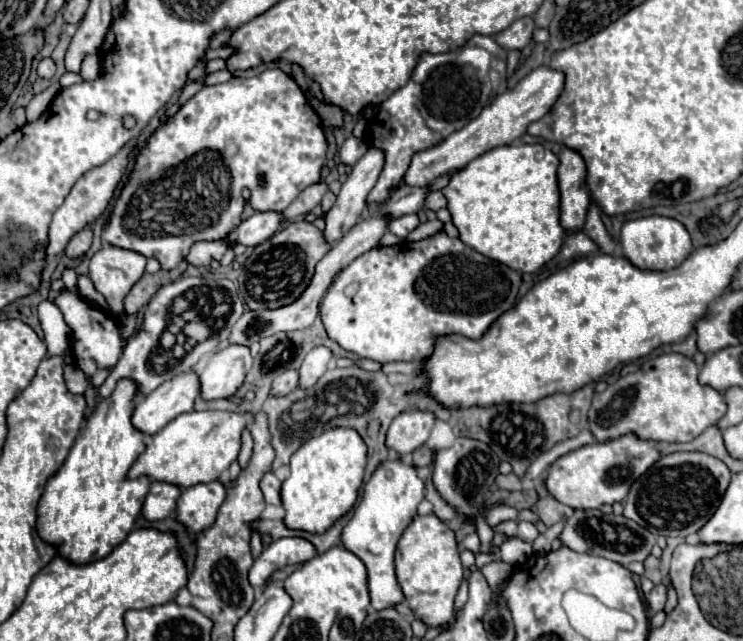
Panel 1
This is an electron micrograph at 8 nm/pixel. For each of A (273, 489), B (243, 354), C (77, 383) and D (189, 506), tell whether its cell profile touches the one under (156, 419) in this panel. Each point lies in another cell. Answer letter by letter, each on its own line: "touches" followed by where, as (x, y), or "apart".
A: apart
B: touches (199, 383)
C: apart
D: apart

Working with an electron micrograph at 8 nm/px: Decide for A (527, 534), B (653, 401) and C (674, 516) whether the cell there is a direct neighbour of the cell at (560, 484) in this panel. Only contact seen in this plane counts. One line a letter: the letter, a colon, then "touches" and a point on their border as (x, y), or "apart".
A: apart
B: touches (634, 435)
C: touches (641, 476)

